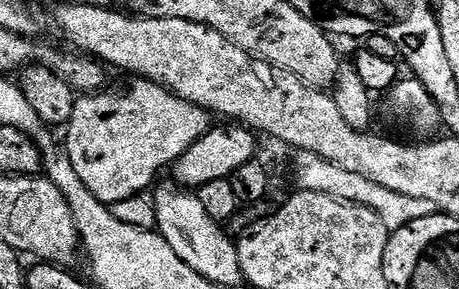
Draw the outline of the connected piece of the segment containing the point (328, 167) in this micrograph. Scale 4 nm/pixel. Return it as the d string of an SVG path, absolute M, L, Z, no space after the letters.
M299 152L295 160L295 188L301 192L316 192L317 194L329 194L333 198L343 200L347 204L361 204L381 218L381 222L389 232L408 225L409 222L432 215L431 203L425 199L411 198L409 195L394 193L375 182L369 182L369 178L361 178L361 174L353 174L349 170L341 170L341 166L330 164L312 152Z

